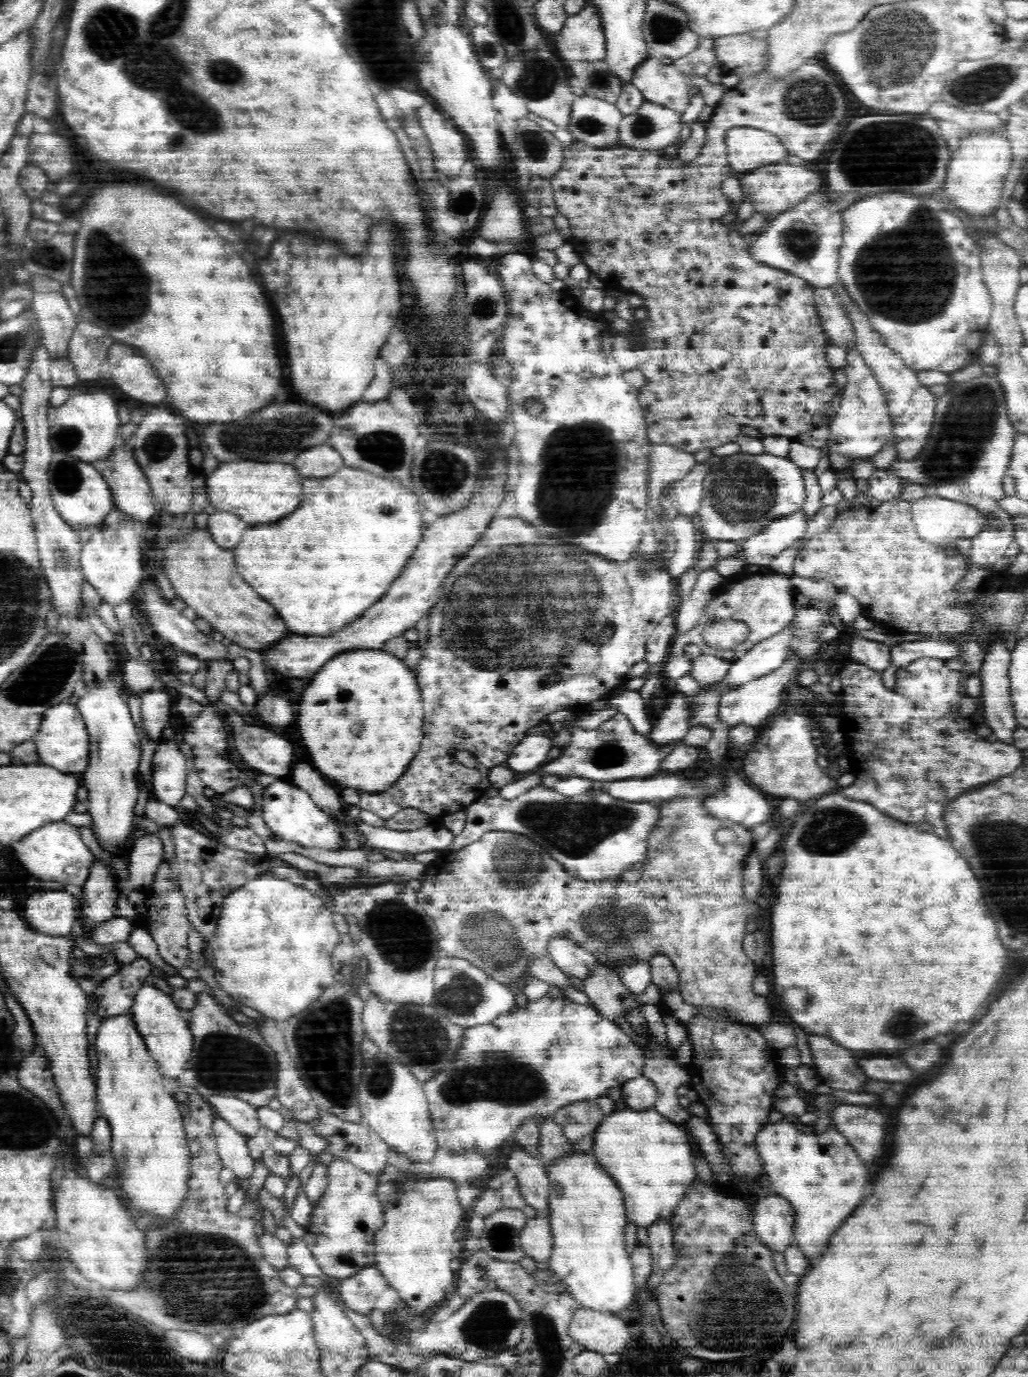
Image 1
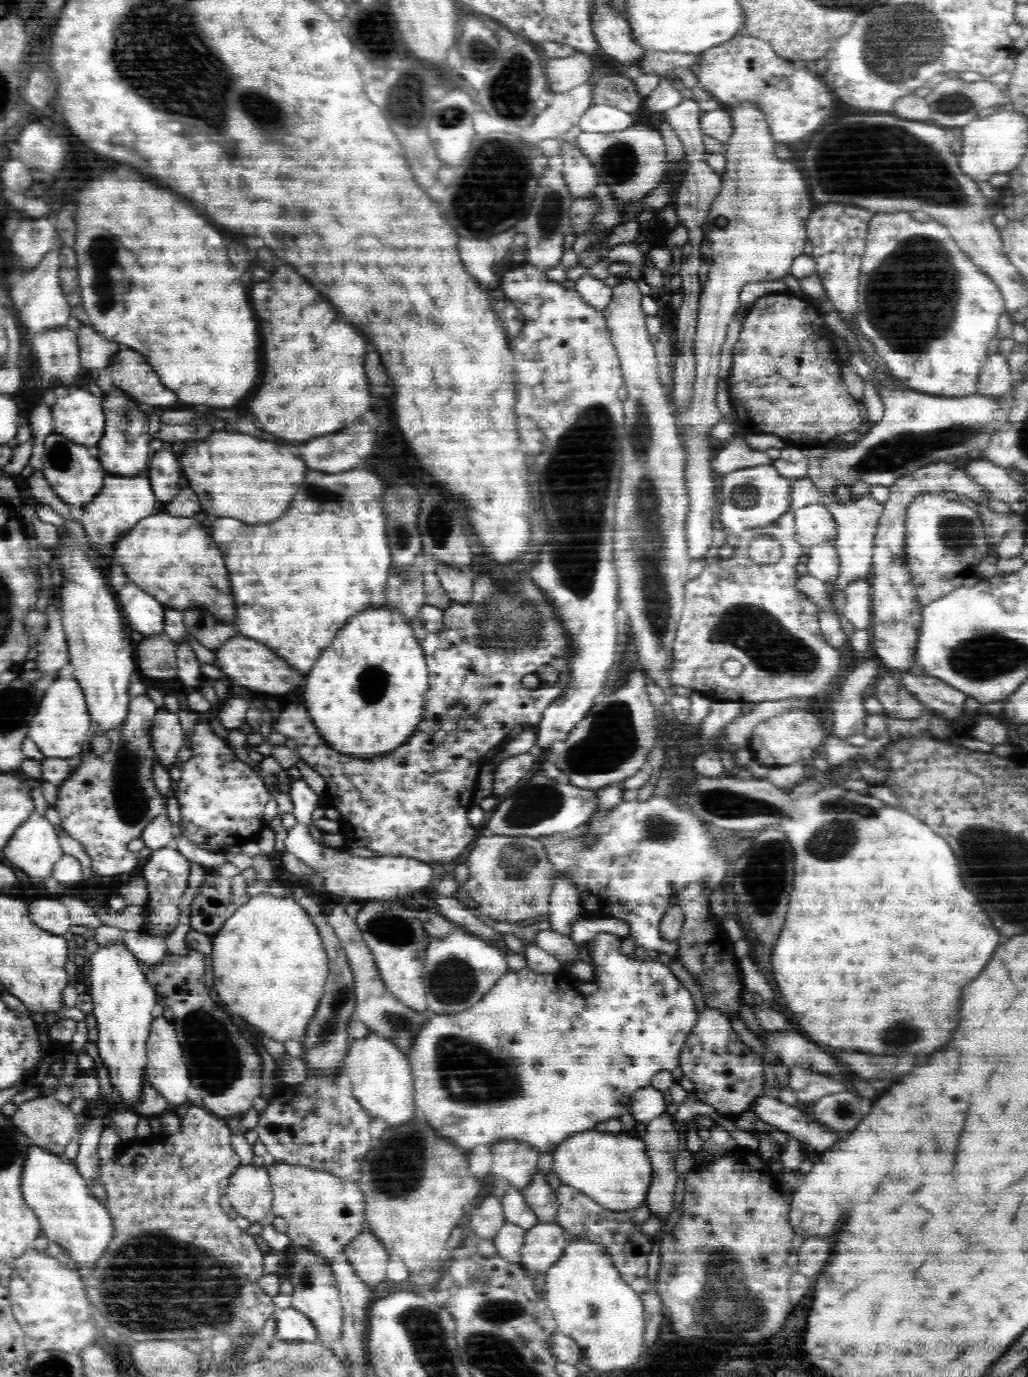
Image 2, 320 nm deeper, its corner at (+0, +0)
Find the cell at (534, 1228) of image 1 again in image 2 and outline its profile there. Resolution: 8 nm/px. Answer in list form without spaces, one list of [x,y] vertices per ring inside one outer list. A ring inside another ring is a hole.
[[[538,1222],[524,1236],[520,1264],[544,1275],[556,1260],[560,1260],[568,1242],[565,1230],[558,1224]]]

